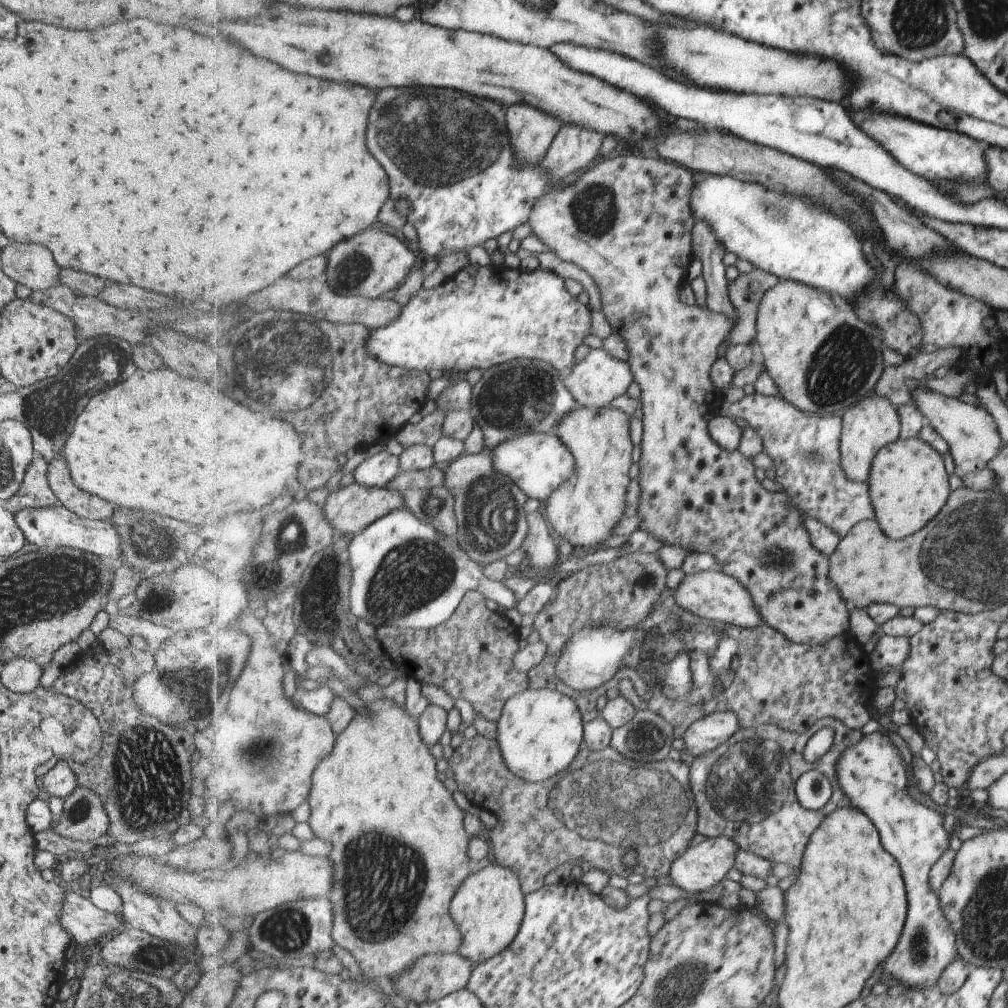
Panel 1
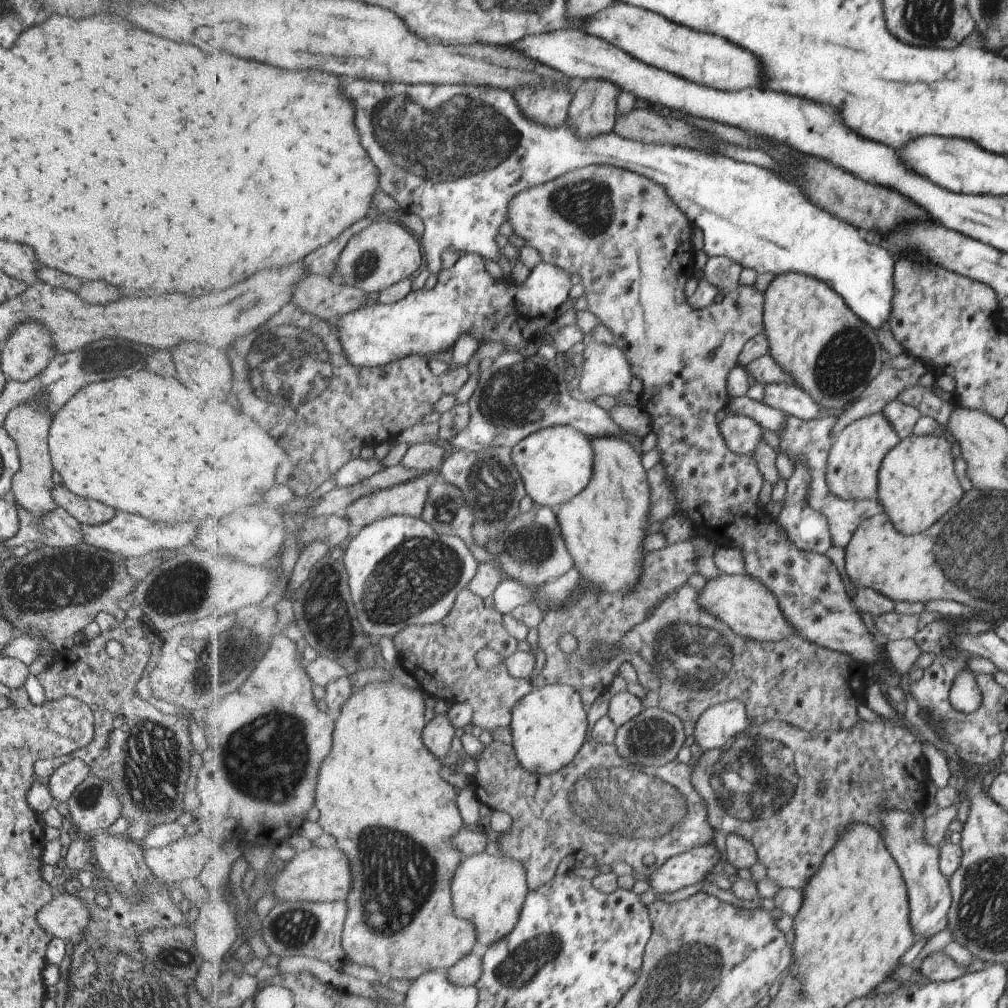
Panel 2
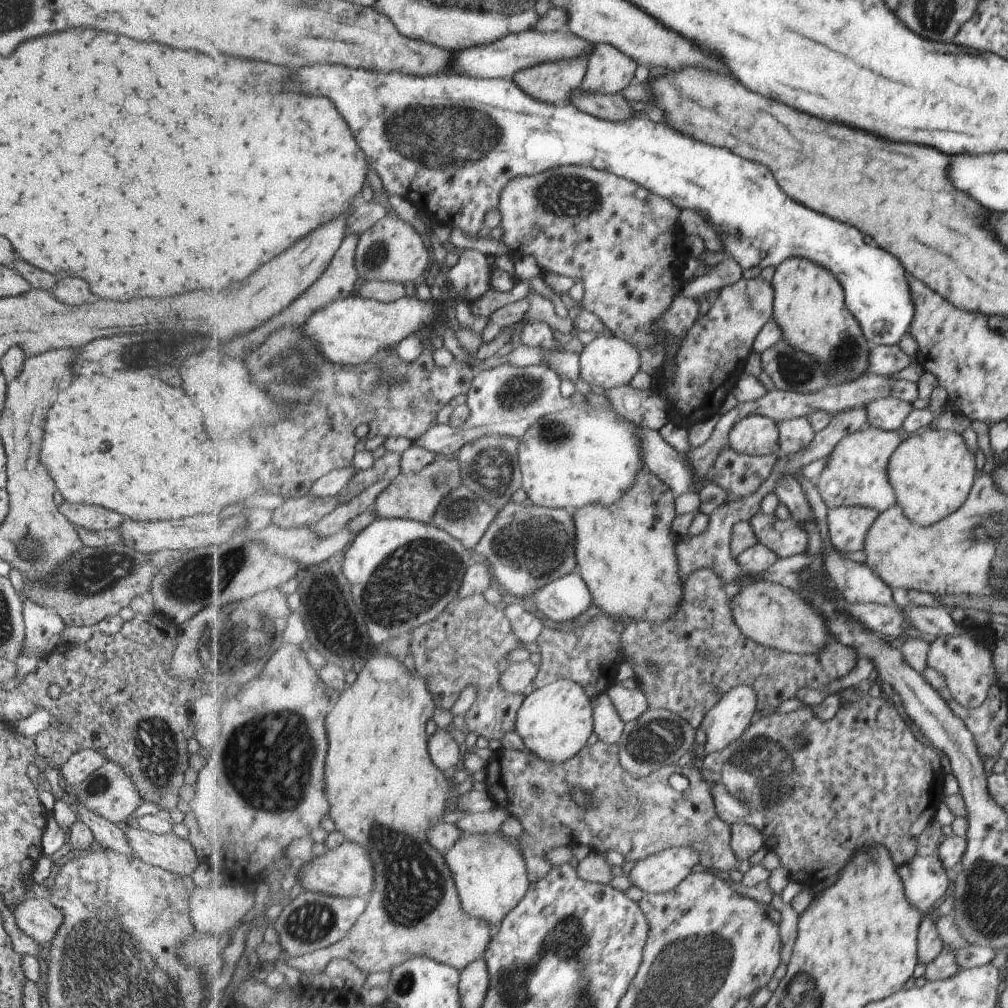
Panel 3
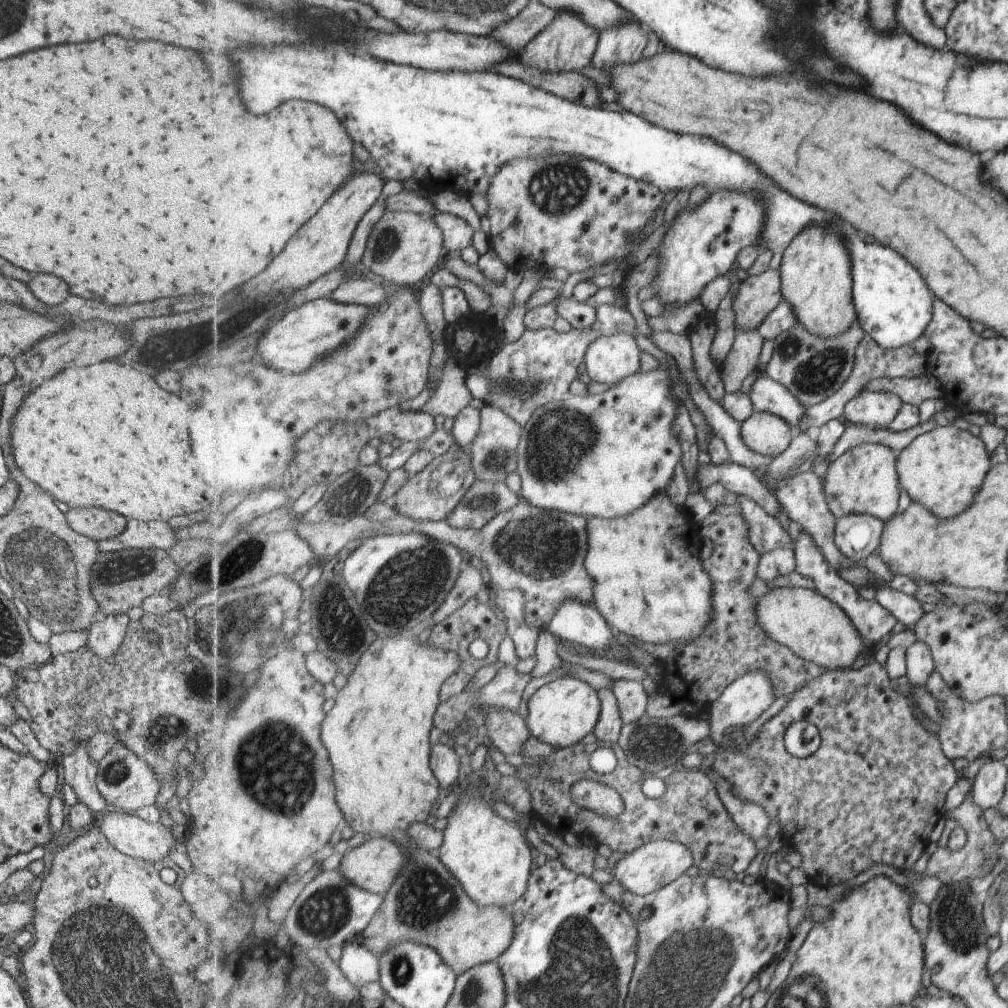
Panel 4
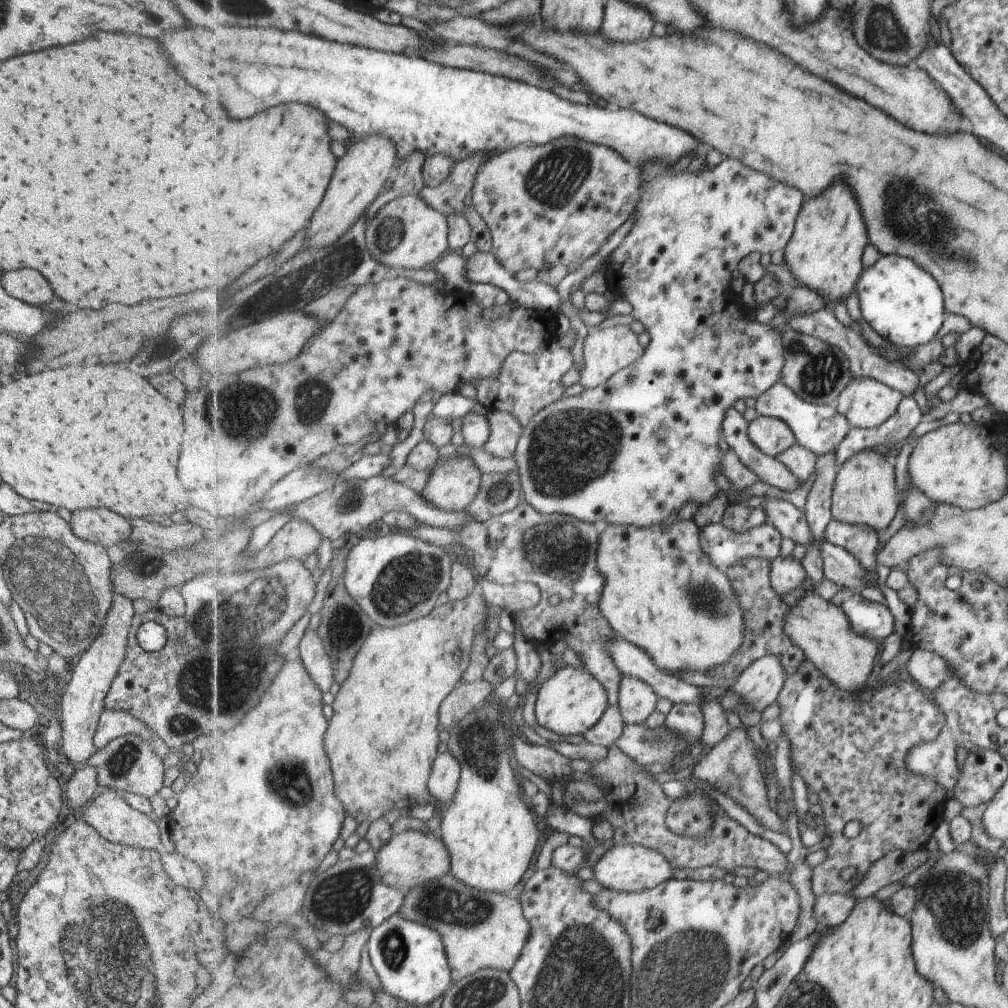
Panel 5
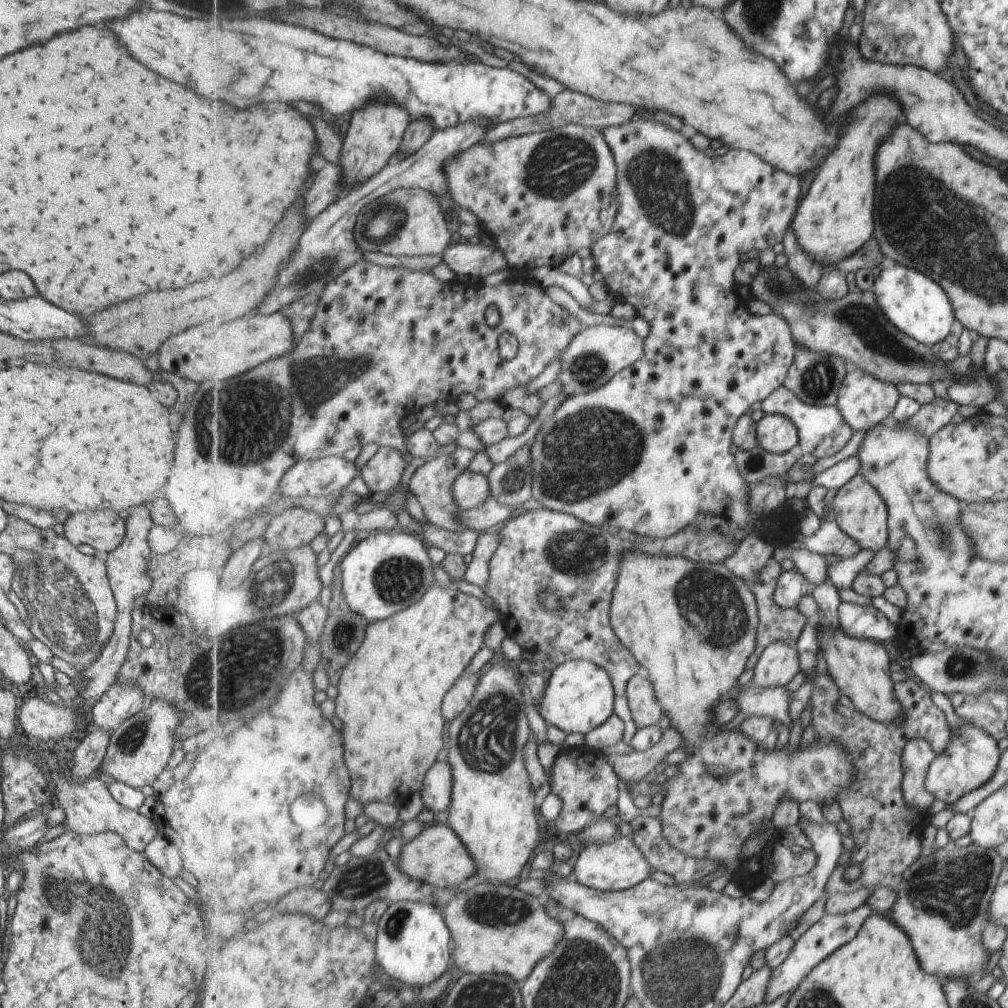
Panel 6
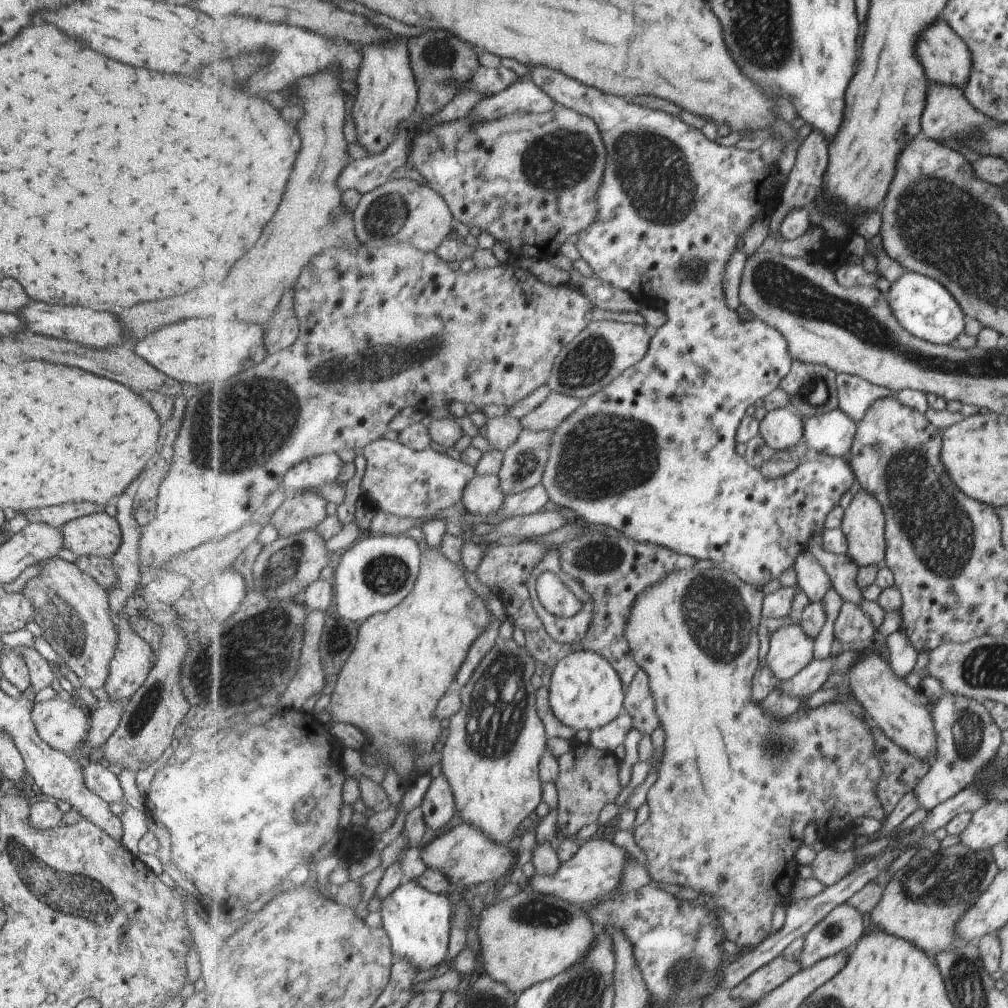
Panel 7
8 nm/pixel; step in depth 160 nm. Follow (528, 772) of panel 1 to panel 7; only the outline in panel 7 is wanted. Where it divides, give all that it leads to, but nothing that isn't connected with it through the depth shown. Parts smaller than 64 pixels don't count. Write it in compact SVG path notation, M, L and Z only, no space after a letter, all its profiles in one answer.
M575 651L562 658L550 678L550 705L557 718L577 730L601 728L624 712L626 688L618 670L595 651Z

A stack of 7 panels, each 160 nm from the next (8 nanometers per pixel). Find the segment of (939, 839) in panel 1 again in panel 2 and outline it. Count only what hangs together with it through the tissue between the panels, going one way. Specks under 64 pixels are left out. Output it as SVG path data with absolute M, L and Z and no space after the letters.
M883 810L883 830L879 833L905 880L906 894L909 896L910 926L917 939L929 939L933 934L946 929L949 924L947 914L954 903L950 888L951 878L943 875L939 867L942 851L938 846L927 846L926 839L923 838L923 820L923 814L919 810L915 810L913 814L907 814L907 811Z

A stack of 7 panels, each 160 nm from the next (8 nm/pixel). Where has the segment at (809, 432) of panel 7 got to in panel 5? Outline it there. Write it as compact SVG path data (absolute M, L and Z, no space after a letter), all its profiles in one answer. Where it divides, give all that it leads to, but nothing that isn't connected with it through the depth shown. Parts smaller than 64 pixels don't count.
M781 380L757 399L755 407L760 415L784 420L795 433L797 442L811 449L817 456L837 452L838 446L846 440L853 427L836 407L807 402Z

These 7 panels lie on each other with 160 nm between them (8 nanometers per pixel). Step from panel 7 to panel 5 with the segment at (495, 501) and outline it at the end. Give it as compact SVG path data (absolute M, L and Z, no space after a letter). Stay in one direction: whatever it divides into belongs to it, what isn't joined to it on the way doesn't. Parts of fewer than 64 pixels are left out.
M463 450L461 453L453 456L440 458L432 468L432 473L426 482L425 488L419 494L435 508L453 512L465 511L471 503L476 502L482 483L482 475L483 472L477 466L477 463L471 456L471 452Z

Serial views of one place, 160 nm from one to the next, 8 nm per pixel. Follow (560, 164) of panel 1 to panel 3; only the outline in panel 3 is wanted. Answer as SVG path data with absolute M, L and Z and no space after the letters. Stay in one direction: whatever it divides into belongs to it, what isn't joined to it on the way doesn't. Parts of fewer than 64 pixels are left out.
M605 43L594 45L595 50L588 58L589 65L582 92L614 95L633 84L631 80L637 72L638 62L617 47Z

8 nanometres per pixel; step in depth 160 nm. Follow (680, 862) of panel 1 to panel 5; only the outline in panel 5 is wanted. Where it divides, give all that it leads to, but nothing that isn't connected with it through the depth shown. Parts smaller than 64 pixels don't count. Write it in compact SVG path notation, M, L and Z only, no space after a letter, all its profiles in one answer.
M615 845L609 849L593 868L593 878L604 888L638 893L653 890L677 874L677 864L673 864L661 851L643 845Z

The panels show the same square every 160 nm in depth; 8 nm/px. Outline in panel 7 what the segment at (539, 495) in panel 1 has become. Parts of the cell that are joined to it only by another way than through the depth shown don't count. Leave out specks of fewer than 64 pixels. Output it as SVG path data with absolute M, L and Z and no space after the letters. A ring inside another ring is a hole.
M535 68L530 72L531 80L535 89L545 91L550 99L570 109L575 109L582 115L591 117L602 132L602 137L607 147L607 164L604 172L604 181L598 193L598 205L600 206L599 218L580 234L576 243L582 258L589 264L595 276L601 280L610 282L617 288L629 291L642 306L661 306L667 313L667 322L655 330L651 337L649 352L641 362L628 368L619 375L610 385L602 388L597 394L583 400L583 404L569 418L566 418L555 430L550 444L550 457L546 466L546 472L542 478L543 486L550 496L551 506L570 508L591 527L607 527L617 529L623 535L640 543L655 543L659 546L669 547L684 555L701 560L712 560L714 565L727 572L735 573L751 586L765 586L769 580L780 580L781 576L793 568L794 562L803 554L805 546L810 545L811 537L815 533L825 530L825 518L829 510L833 510L839 504L841 496L854 485L854 468L850 464L849 457L815 456L813 453L797 470L785 474L777 479L767 479L759 468L751 466L744 456L739 456L737 446L737 434L741 421L745 414L749 414L752 404L757 400L764 399L774 390L780 387L783 379L791 372L793 365L792 354L788 346L787 337L774 326L768 325L763 320L755 317L752 321L743 321L736 310L731 310L726 301L724 291L724 278L730 260L736 253L739 238L744 237L753 222L761 216L766 216L765 202L771 198L771 190L779 188L788 181L783 178L779 171L763 160L759 149L743 150L719 146L714 141L703 136L700 128L685 124L681 118L641 108L635 104L629 104L625 98L603 94L595 88L589 88L585 84L579 84L577 80L567 78L565 74L551 70L551 68ZM702 262L705 267L702 273L696 277L690 275L687 265Z

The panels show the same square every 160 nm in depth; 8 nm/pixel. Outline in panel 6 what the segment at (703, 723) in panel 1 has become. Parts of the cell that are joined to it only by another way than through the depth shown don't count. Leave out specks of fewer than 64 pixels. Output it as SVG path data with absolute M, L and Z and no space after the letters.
M781 641L769 646L758 660L752 682L760 687L785 687L801 670L798 649Z

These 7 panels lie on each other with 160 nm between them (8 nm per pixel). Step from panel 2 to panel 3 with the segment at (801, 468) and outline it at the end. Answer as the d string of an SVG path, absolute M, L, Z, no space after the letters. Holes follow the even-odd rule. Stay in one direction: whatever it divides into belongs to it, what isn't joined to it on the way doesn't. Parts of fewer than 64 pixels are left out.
M807 417L779 421L777 426L780 430L781 454L798 453L809 448L817 433ZM757 512L749 524L757 536L758 543L771 548L779 556L807 553L810 545L810 534L802 529L802 524L793 514L785 521L779 521L773 514Z

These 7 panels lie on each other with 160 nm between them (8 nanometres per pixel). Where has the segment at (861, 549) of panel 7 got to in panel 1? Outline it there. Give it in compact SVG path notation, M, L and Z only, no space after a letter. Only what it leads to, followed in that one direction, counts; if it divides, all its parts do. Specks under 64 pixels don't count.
M871 395L858 402L841 417L841 468L852 481L869 482L870 470L873 468L875 453L886 444L898 438L901 432L901 420L898 418L897 408L886 398Z

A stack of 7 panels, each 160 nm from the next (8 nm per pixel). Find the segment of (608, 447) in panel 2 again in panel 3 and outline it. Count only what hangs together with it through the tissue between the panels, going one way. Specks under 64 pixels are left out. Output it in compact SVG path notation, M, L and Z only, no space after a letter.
M639 469L638 481L621 500L607 506L589 504L572 511L577 530L578 572L591 591L594 604L612 617L627 616L636 622L666 621L678 613L685 597L685 579L678 562L677 542L671 538L671 524L675 520L676 496L667 483L653 471Z

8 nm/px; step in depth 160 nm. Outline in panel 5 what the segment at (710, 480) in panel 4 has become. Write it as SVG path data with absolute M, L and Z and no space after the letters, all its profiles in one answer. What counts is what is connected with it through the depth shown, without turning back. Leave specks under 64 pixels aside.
M764 497L761 508L766 512L768 522L774 524L783 537L806 547L810 545L812 534L804 509L779 498Z

